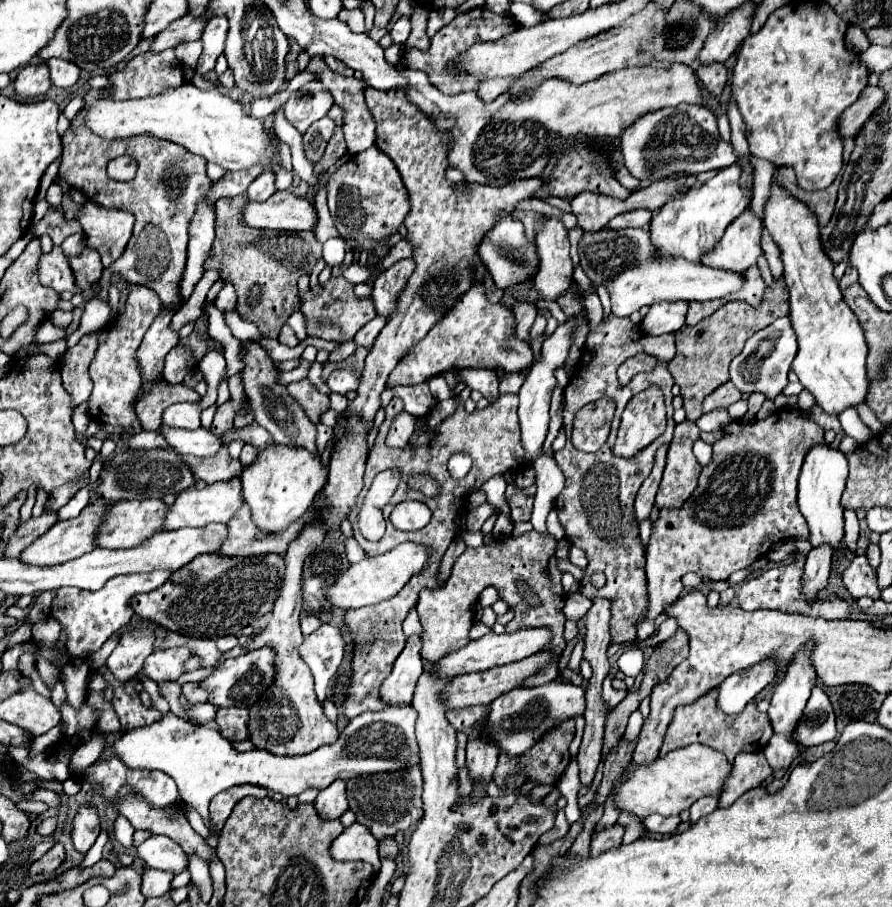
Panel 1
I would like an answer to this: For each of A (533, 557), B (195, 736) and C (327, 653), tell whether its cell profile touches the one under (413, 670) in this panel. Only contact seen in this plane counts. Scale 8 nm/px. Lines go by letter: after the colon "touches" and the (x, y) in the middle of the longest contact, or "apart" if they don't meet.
A: touches (419, 650)
B: touches (399, 706)
C: apart

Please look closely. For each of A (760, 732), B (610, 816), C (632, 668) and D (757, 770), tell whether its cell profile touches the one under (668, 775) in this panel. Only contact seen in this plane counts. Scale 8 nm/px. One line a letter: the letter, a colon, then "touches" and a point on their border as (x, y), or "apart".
A: touches (703, 744)
B: touches (614, 804)
C: apart
D: touches (725, 780)

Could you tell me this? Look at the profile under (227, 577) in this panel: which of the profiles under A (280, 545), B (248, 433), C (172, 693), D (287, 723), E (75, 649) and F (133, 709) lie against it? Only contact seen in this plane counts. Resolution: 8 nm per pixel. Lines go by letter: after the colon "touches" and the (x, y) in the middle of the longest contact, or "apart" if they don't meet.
A: touches (246, 556)
B: apart
C: apart
D: touches (282, 583)
E: touches (145, 592)
F: apart

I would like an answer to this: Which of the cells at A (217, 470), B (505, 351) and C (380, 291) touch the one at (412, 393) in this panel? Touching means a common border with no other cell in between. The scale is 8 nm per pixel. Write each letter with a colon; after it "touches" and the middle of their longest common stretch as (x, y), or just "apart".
A: apart
B: touches (406, 385)
C: apart

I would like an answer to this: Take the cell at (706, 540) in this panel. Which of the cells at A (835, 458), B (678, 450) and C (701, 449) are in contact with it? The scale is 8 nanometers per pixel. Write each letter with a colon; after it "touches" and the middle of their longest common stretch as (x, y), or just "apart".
A: touches (796, 490)
B: touches (689, 495)
C: touches (711, 456)

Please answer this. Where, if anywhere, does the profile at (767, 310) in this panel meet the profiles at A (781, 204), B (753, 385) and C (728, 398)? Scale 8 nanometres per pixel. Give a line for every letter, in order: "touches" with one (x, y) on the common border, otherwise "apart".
A: touches (788, 294)
B: touches (748, 338)
C: touches (711, 392)

